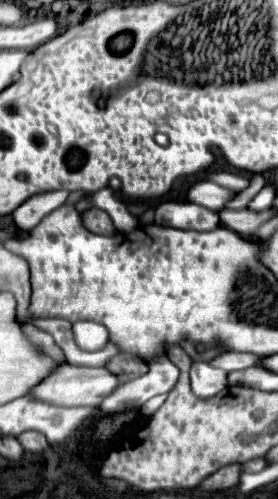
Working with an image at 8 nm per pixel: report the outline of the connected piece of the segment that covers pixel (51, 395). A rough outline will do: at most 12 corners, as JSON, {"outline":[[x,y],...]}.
{"outline":[[61,364],[31,394],[93,406],[119,386],[107,368]]}

